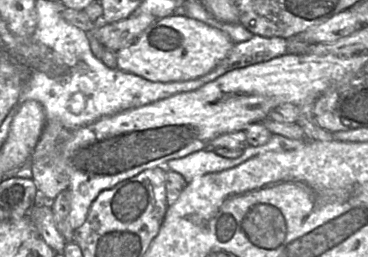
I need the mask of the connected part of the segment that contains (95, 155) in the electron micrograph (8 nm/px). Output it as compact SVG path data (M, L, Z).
M286 53L265 62L233 69L196 90L177 93L147 105L105 116L71 130L71 138L63 149L63 162L69 176L71 227L76 230L85 222L92 203L102 191L144 170L165 167L170 160L209 148L210 143L222 134L243 131L250 124L261 123L279 105L289 103L300 106L312 103L334 83L351 77L346 76L345 69L341 68L341 60L345 58Z

